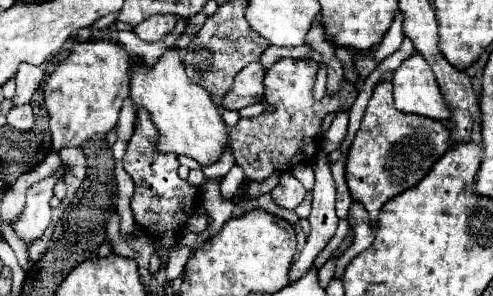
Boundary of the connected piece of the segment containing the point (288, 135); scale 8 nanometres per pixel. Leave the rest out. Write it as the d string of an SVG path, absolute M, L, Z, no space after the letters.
M279 59L275 61L265 75L265 97L267 103L275 107L273 113L265 111L259 117L239 119L235 127L229 129L229 139L239 163L245 171L245 177L251 181L263 181L273 171L291 169L297 163L309 163L315 153L315 137L319 135L321 121L327 113L343 109L349 111L357 91L349 83L341 83L341 91L331 99L313 99L313 83L317 77L319 65L313 59Z

